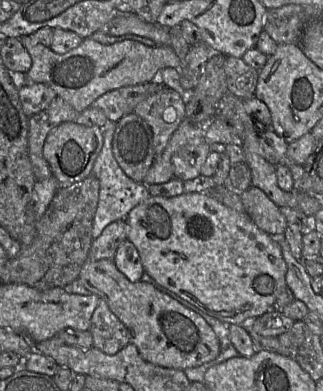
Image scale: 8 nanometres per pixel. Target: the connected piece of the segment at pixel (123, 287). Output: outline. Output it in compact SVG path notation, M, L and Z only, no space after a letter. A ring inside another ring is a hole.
M88 259L83 265L78 281L90 292L104 299L110 310L119 318L130 332L133 343L146 361L168 368L184 370L210 362L220 354L220 342L212 327L196 312L182 305L170 295L158 290L143 280L136 282L128 279L110 259Z

